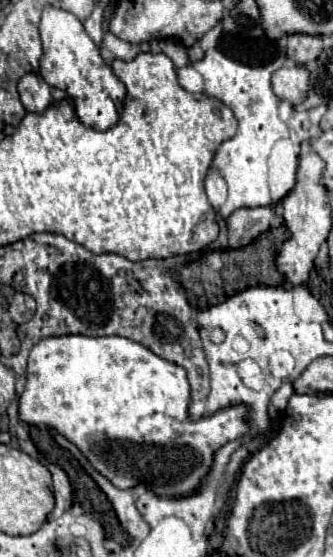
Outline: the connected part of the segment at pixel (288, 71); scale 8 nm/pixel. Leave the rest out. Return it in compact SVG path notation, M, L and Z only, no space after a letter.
M287 64L273 74L271 86L273 86L273 92L277 94L277 98L287 100L291 104L301 104L307 98L309 70L305 66Z

